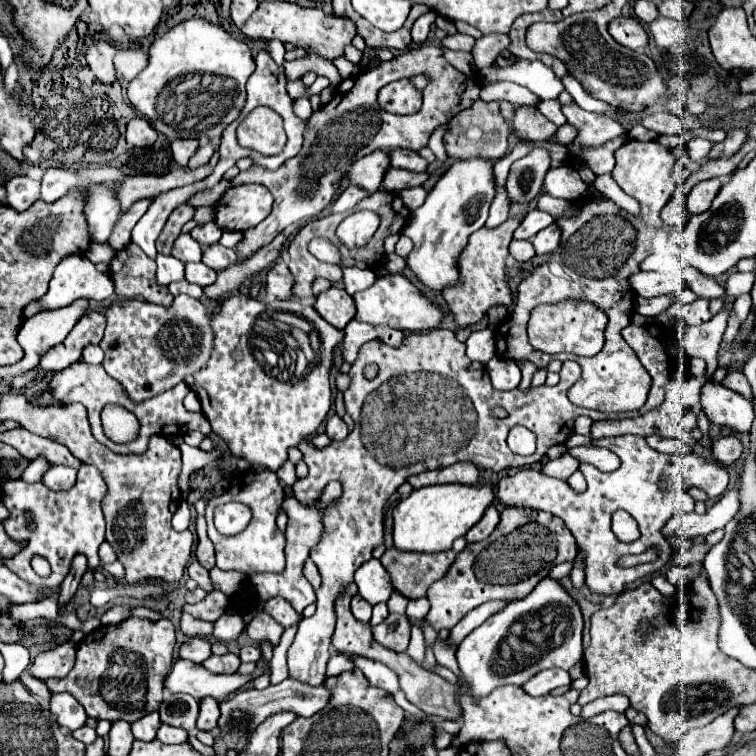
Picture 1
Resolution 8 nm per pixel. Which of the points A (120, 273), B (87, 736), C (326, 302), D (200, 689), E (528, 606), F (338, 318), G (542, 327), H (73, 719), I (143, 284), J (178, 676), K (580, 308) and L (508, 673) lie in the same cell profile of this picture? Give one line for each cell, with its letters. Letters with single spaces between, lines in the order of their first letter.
A I
B
C F
D J
E L
G K
H

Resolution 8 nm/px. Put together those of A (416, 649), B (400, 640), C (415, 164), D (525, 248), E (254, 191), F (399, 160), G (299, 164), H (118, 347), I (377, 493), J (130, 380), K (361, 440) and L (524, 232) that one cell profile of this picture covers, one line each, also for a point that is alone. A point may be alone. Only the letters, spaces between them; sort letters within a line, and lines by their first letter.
A
B
C F
D
E
G
H J
I K
L

